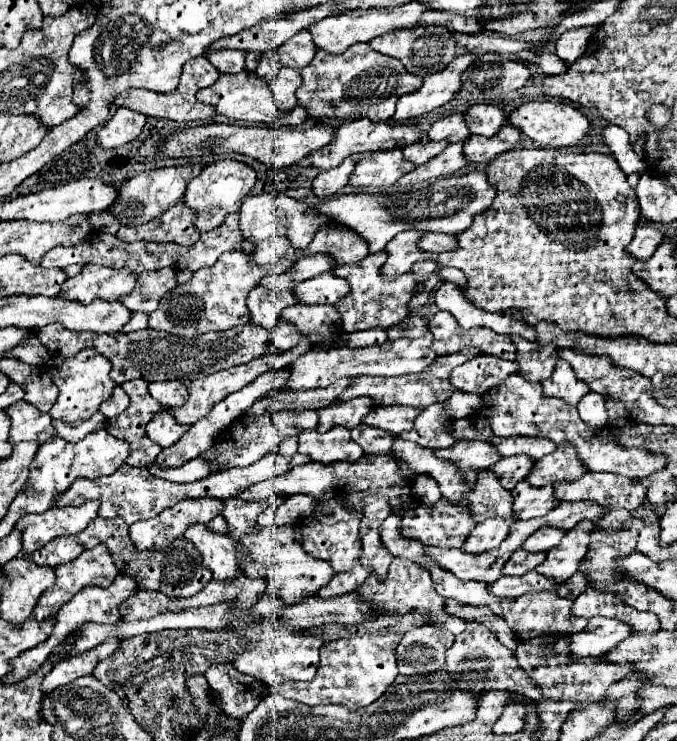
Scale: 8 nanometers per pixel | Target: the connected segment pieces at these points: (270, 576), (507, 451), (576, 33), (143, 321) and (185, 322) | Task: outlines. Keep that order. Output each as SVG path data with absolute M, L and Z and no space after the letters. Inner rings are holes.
M298 525L258 527L256 533L242 537L242 545L250 551L250 555L242 561L242 569L248 579L264 579L268 585L266 593L272 597L280 597L280 601L284 601L286 605L296 605L308 597L318 595L318 591L334 575L328 561L314 559L302 549Z
M508 437L508 439L502 439L496 445L496 449L502 457L528 455L528 457L538 461L540 457L552 453L556 449L556 445L552 441L546 441L546 439L540 439L540 437Z
M588 27L588 29L574 29L574 31L568 31L564 33L564 37L560 37L556 41L556 55L566 63L566 65L572 65L582 53L584 49L588 47L588 41L594 33L594 27Z
M132 313L132 321L128 321L128 325L124 325L124 333L128 331L136 331L136 329L146 329L148 327L148 315L146 313Z
M228 251L212 267L196 271L188 283L178 285L172 289L172 293L166 293L160 301L160 307L150 313L150 327L180 337L198 337L208 331L226 331L238 325L246 325L250 321L246 297L252 287L256 287L270 273L286 273L288 267L292 267L292 261L288 259L256 267L250 265L250 255L242 251Z

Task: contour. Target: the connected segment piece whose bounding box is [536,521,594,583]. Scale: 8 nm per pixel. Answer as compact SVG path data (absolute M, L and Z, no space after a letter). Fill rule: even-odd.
M592 521L578 523L572 531L568 531L562 537L556 549L550 549L546 553L546 561L538 565L536 571L546 579L552 579L558 583L564 583L568 577L572 577L578 571L578 565L588 551L592 527L594 527Z

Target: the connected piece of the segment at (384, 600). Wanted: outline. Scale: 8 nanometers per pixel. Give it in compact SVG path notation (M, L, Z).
M396 557L382 583L376 579L376 575L370 575L360 585L360 589L356 593L360 593L360 597L364 597L364 601L372 601L372 609L376 609L376 613L380 613L380 615L404 615L404 613L410 613L410 611L418 611L424 617L428 617L428 621L426 621L428 625L440 625L442 629L448 629L454 635L460 635L466 629L464 619L458 619L458 617L448 615L444 611L444 605L446 605L444 597L440 597L436 593L428 569L416 565L408 559L398 559Z

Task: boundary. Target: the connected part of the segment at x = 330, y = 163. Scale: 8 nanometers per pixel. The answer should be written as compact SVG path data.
M366 117L362 119L354 119L354 121L346 121L344 125L340 125L336 129L336 137L334 141L330 141L328 145L324 145L324 149L318 149L316 153L308 155L310 165L316 169L332 169L336 165L340 165L346 157L356 155L356 153L372 153L372 151L386 151L386 149L394 149L394 147L406 147L412 145L416 141L420 141L420 129L416 125L388 125L388 123L374 123Z

